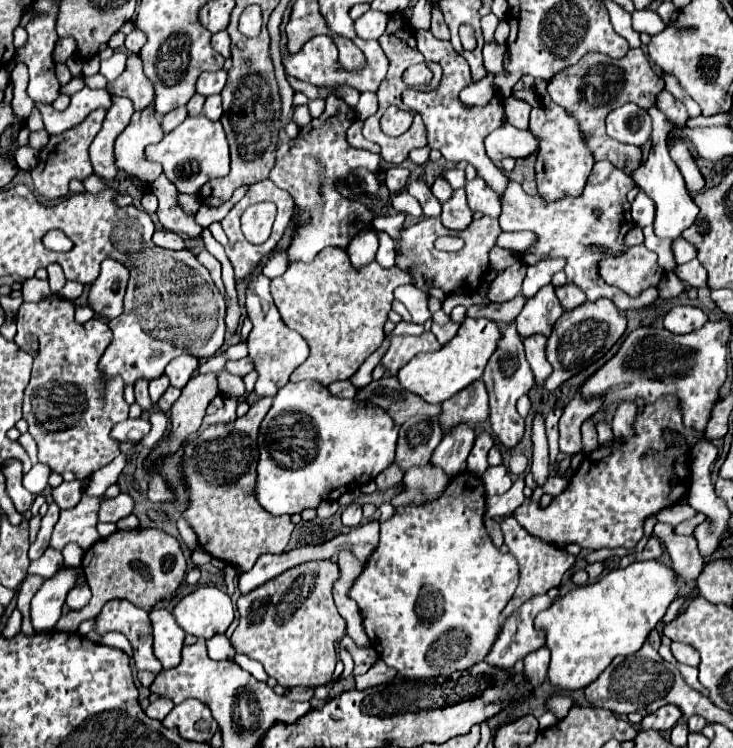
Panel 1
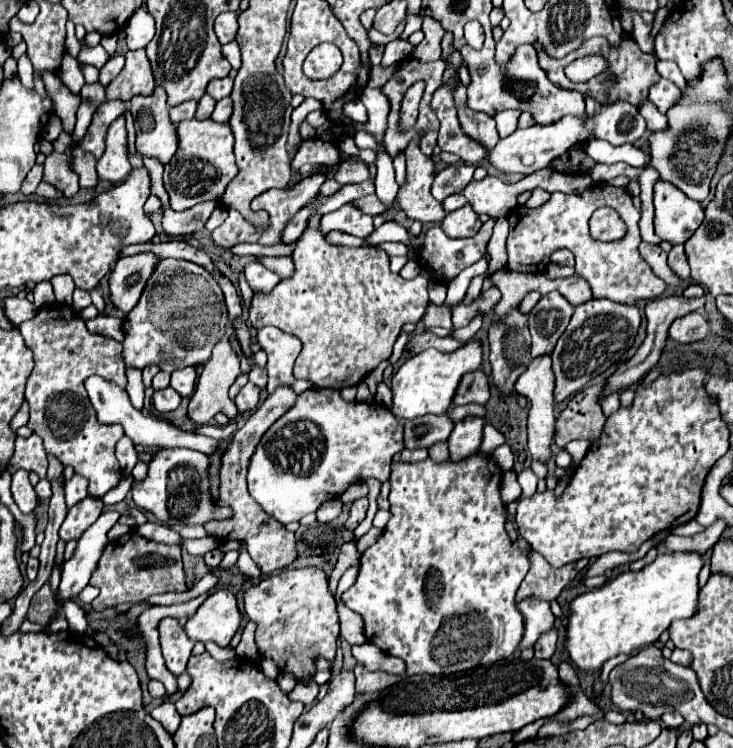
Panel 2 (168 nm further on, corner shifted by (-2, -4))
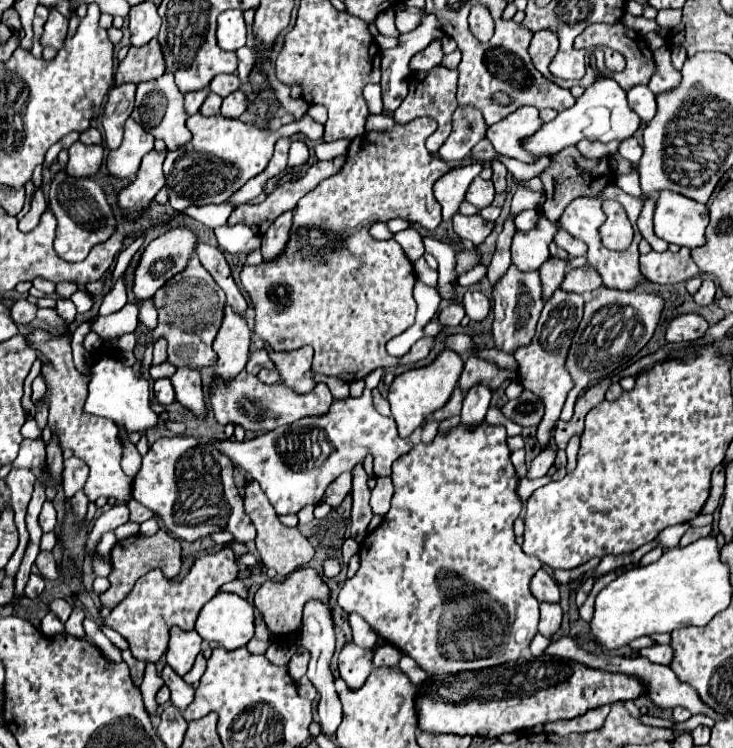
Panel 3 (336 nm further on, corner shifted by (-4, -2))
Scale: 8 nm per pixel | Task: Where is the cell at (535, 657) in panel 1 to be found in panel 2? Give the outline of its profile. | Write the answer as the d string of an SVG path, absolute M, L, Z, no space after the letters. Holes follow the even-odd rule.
M551 629L547 635L539 637L539 643L535 643L535 659L551 659L551 655L557 649L557 631Z

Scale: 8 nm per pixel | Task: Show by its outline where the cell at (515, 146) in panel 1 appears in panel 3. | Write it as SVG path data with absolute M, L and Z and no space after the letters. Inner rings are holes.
M597 73L595 83L585 89L585 93L577 99L577 103L571 109L565 109L559 113L551 123L545 123L539 133L529 137L523 145L527 151L531 151L535 157L543 155L553 155L559 153L567 145L575 145L581 139L591 139L591 141L625 141L627 137L633 137L633 133L639 129L641 119L635 111L629 109L625 91L617 85L615 79L607 77L605 73Z

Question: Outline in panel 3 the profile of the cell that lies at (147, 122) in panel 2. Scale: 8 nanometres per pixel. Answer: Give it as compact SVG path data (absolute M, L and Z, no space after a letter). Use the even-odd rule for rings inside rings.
M165 73L159 79L137 85L137 99L135 99L135 109L133 109L131 117L137 123L141 123L143 127L147 127L147 131L151 135L155 135L155 139L163 139L169 151L179 149L181 145L185 145L191 139L191 131L185 125L187 113L185 113L183 97L185 95L177 89L177 85L173 81L173 73Z

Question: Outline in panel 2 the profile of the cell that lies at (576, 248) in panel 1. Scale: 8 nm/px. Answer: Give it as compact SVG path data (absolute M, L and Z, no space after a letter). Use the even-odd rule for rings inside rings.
M599 183L587 189L581 195L567 195L567 193L553 193L547 203L535 209L527 209L525 215L519 215L515 227L511 227L507 237L507 251L511 271L529 271L541 273L545 269L545 261L549 261L551 253L557 249L569 249L575 255L577 267L575 275L583 277L593 291L595 299L611 299L615 303L635 303L639 299L651 301L661 297L665 291L665 283L651 271L645 259L639 255L637 245L641 243L639 235L639 217L641 211L633 207L631 195L625 187L611 187ZM601 205L617 209L623 223L627 225L627 235L615 243L595 241L589 233L589 217Z

